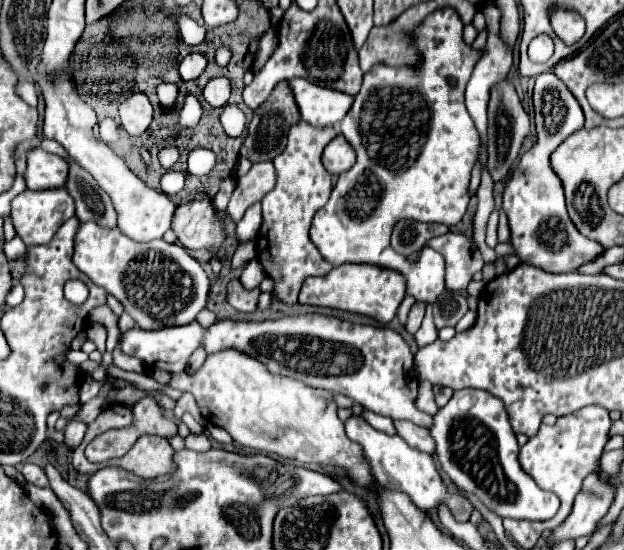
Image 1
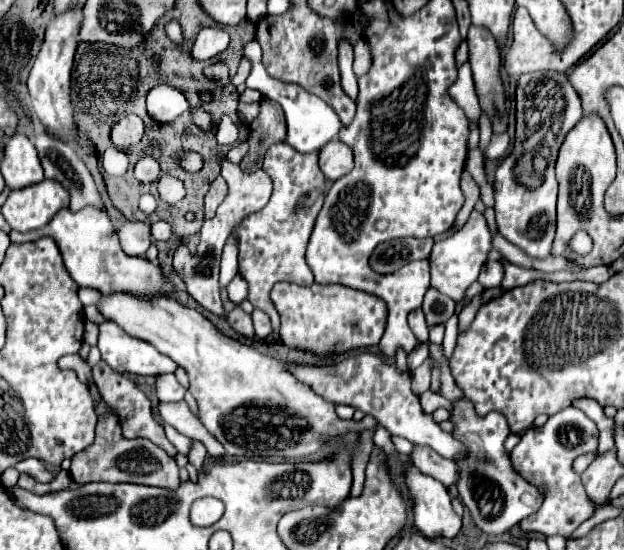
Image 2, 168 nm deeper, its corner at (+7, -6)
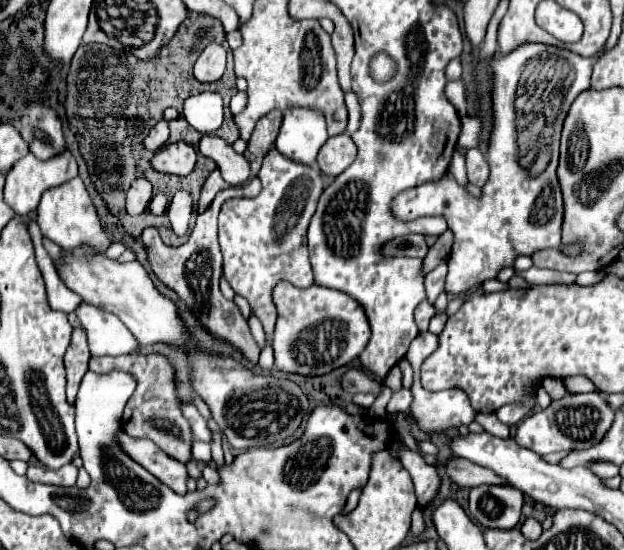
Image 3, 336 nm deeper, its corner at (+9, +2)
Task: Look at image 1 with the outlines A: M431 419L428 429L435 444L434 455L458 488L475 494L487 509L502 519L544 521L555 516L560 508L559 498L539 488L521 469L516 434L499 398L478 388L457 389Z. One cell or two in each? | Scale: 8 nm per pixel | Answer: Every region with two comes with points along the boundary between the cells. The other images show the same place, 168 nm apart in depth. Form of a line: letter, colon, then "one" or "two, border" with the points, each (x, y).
A: one

